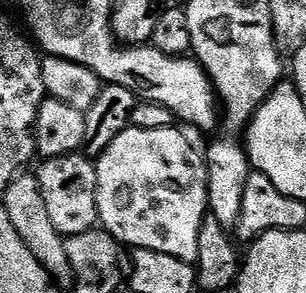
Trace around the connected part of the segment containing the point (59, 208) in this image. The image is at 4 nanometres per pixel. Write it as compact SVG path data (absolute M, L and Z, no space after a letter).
M83 152L54 156L43 159L35 167L34 173L38 180L38 188L42 188L42 197L46 203L46 212L50 221L65 239L78 236L82 232L97 229L100 213L98 212L98 176L96 163L87 158Z

